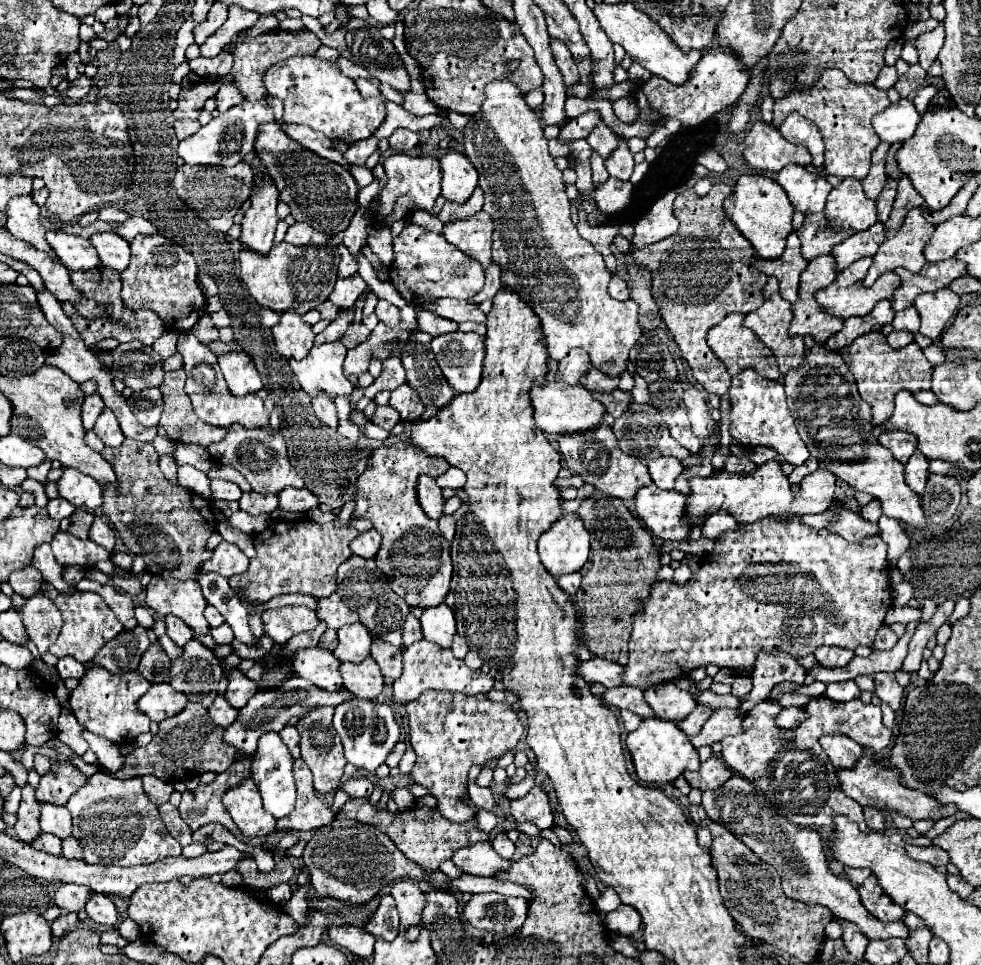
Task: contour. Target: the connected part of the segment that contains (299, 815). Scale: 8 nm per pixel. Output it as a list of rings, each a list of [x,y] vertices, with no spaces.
[[[303,758],[295,760],[295,784],[297,784],[297,806],[295,810],[277,820],[279,830],[313,830],[335,820],[335,814],[321,802],[313,788],[313,776]]]

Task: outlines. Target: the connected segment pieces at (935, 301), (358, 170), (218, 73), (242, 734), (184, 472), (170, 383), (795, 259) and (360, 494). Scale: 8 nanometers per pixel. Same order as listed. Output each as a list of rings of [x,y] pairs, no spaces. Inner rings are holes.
[[[943,288],[939,292],[927,292],[917,296],[913,304],[921,314],[919,332],[931,340],[937,340],[943,334],[949,318],[957,312],[959,296],[951,288]]]
[[[351,164],[351,166],[349,166],[349,172],[351,172],[351,176],[357,180],[359,188],[365,188],[365,186],[371,184],[371,180],[373,180],[371,170],[365,168],[365,166],[355,166],[355,164]]]
[[[223,50],[215,58],[199,56],[195,60],[189,60],[189,66],[191,66],[191,72],[201,76],[203,80],[221,80],[223,76],[229,74],[229,70],[233,66],[233,54]]]
[[[289,676],[281,682],[279,688],[269,688],[269,690],[259,690],[245,708],[239,710],[237,720],[225,730],[225,742],[233,744],[237,750],[243,750],[245,754],[253,754],[253,748],[257,748],[257,740],[261,736],[261,732],[269,732],[275,730],[279,732],[285,724],[297,724],[309,710],[313,708],[323,708],[323,706],[339,706],[347,700],[357,698],[353,692],[349,692],[347,688],[339,688],[335,692],[327,692],[319,686],[313,686],[309,680],[301,678],[301,676]]]
[[[183,464],[183,466],[179,466],[179,484],[181,486],[185,486],[185,488],[189,488],[189,490],[193,490],[195,494],[199,494],[199,496],[203,496],[203,498],[211,498],[211,492],[209,492],[209,478],[207,478],[207,474],[203,474],[201,470],[197,470],[197,468],[193,468],[193,466],[189,466],[189,464]]]
[[[185,370],[167,372],[163,384],[159,386],[165,402],[161,416],[163,430],[171,440],[183,444],[199,444],[207,448],[213,442],[221,442],[221,438],[227,434],[227,428],[209,426],[197,418],[189,396],[183,390],[185,378]]]
[[[795,232],[789,234],[787,248],[779,260],[757,260],[757,268],[763,274],[775,276],[779,280],[781,296],[791,304],[799,300],[799,274],[807,268],[807,264],[809,262],[805,262],[801,256],[801,240]]]
[[[397,442],[391,446],[375,448],[365,472],[357,480],[353,516],[369,520],[373,528],[383,536],[381,548],[375,556],[377,566],[389,578],[393,592],[399,594],[409,606],[437,606],[449,592],[453,572],[449,542],[443,538],[437,520],[425,516],[415,494],[417,476],[429,474],[437,478],[441,472],[445,472],[445,468],[449,468],[445,458],[425,456],[423,452],[417,452],[417,448],[413,448],[409,442]]]

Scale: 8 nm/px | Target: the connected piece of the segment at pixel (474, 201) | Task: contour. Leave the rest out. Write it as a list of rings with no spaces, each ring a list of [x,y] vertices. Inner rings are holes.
[[[477,186],[475,192],[471,194],[471,198],[469,198],[467,202],[463,202],[463,204],[459,204],[459,202],[451,202],[451,200],[445,202],[445,206],[443,206],[441,212],[437,214],[437,218],[439,218],[441,222],[465,220],[465,218],[475,216],[475,214],[481,210],[481,206],[483,206],[483,192],[481,192],[481,188]]]

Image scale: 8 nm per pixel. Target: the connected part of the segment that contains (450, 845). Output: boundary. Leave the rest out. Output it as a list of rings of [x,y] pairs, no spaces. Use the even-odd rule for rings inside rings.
[[[351,798],[337,812],[337,818],[339,820],[351,818],[357,822],[371,822],[375,828],[383,830],[409,860],[415,860],[425,870],[437,870],[443,860],[451,860],[453,852],[463,848],[463,846],[490,840],[489,834],[483,834],[481,830],[477,830],[475,820],[469,820],[467,824],[453,824],[453,822],[445,820],[436,808],[418,807],[417,805],[413,805],[409,812],[403,812],[403,814],[393,818],[387,814],[387,810],[377,814],[377,808],[371,806],[367,798]],[[421,808],[427,808],[427,810],[421,810]]]

